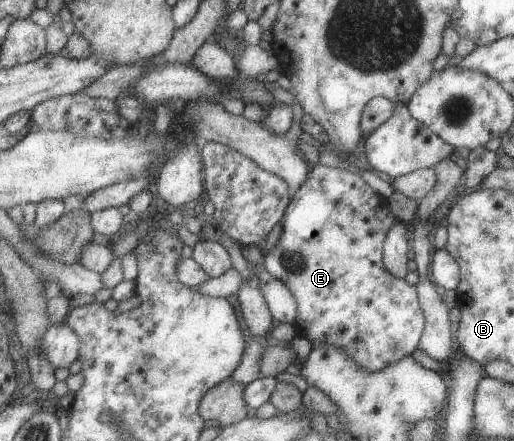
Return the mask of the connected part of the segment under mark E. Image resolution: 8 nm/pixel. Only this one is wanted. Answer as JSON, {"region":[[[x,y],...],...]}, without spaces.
{"region":[[[317,164],[309,171],[309,176],[305,178],[305,182],[297,188],[297,192],[293,194],[292,201],[289,202],[288,208],[285,210],[284,217],[281,218],[281,234],[279,240],[275,242],[275,246],[267,252],[264,261],[264,267],[273,278],[285,284],[285,288],[291,292],[293,300],[296,304],[296,318],[294,323],[295,335],[305,337],[309,342],[319,342],[319,344],[329,344],[329,346],[337,346],[345,352],[347,358],[351,358],[361,370],[367,372],[377,372],[389,364],[395,364],[397,360],[405,358],[417,349],[417,344],[423,334],[425,326],[425,318],[421,308],[419,307],[418,296],[415,286],[409,286],[403,278],[395,278],[385,270],[382,260],[383,240],[387,230],[393,226],[393,216],[389,208],[385,204],[385,199],[376,194],[362,180],[360,176],[343,170],[342,167],[331,167]]]}

